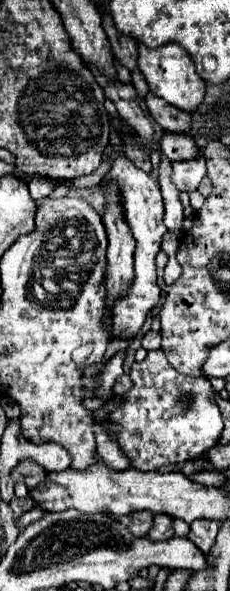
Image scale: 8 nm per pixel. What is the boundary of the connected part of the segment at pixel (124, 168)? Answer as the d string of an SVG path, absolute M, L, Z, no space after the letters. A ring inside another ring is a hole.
M106 146L104 150L104 158L108 158L112 162L108 174L104 176L106 180L116 180L118 184L118 192L120 192L120 206L124 210L124 218L130 226L130 232L136 240L136 250L134 250L134 268L136 268L136 278L130 286L130 292L116 302L114 306L114 336L118 338L122 332L130 332L130 340L134 338L134 332L140 330L140 326L146 320L146 314L158 306L160 300L160 288L156 284L156 254L160 250L160 242L162 236L166 232L166 226L162 222L164 216L164 202L162 202L162 194L160 194L160 186L152 180L150 174L146 174L144 170L136 168L132 160L128 160L122 154L120 146Z

